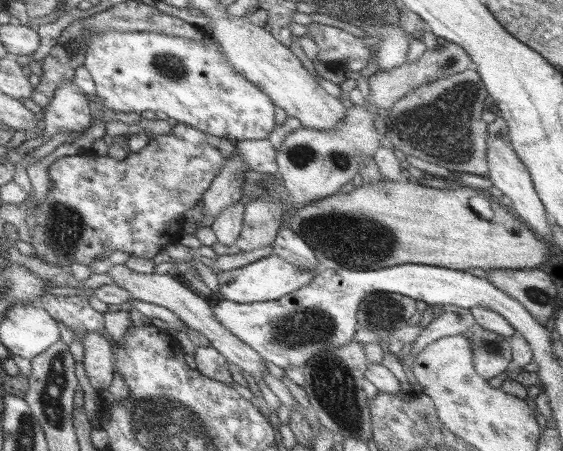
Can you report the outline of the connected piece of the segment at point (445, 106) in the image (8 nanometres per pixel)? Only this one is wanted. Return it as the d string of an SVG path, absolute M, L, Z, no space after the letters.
M464 70L456 76L440 78L436 82L414 88L388 110L386 134L384 138L390 142L394 150L400 150L406 156L416 156L424 162L436 164L458 174L478 174L486 176L486 126L480 120L482 102L488 92L482 86L476 70Z

